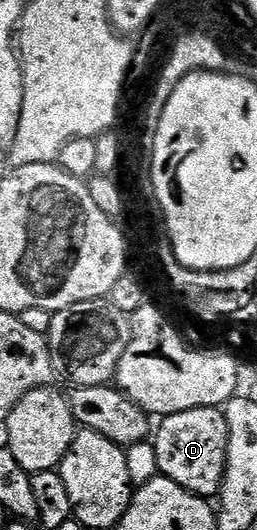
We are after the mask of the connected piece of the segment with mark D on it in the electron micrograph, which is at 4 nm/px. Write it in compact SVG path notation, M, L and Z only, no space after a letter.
M199 406L164 416L160 423L152 440L159 474L195 496L216 498L227 474L229 431L226 412L218 407Z

